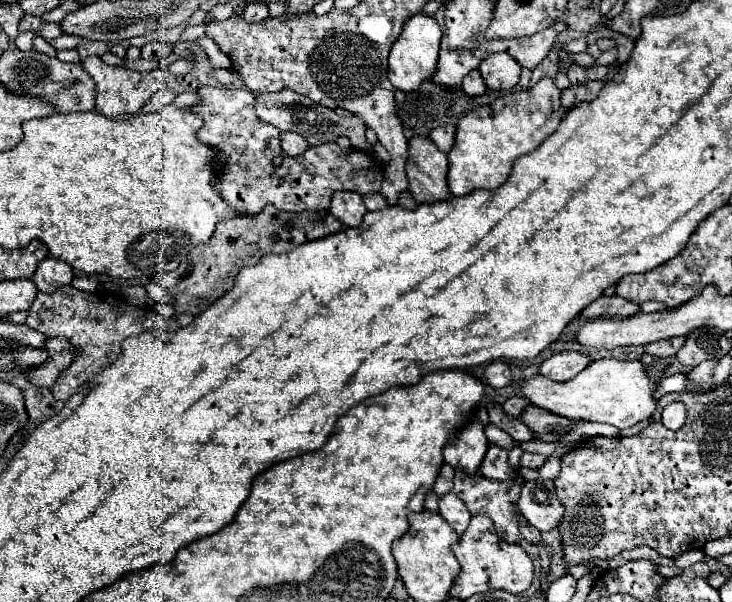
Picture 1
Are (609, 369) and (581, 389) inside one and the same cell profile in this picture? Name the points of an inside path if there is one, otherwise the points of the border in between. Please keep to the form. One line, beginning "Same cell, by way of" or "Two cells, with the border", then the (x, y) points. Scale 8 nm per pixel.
Same cell, by way of (592, 375)

